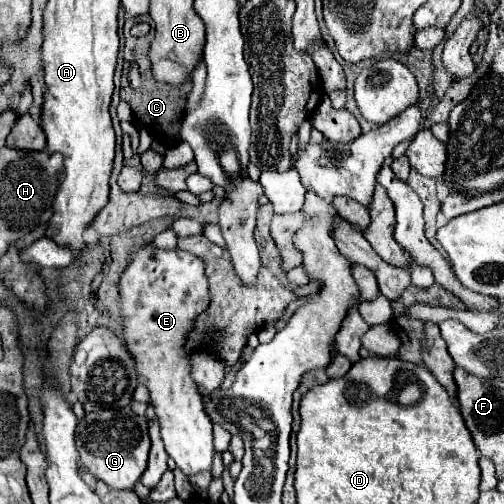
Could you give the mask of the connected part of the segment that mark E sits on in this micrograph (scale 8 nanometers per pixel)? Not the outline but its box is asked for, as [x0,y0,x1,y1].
[120,245,216,477]

